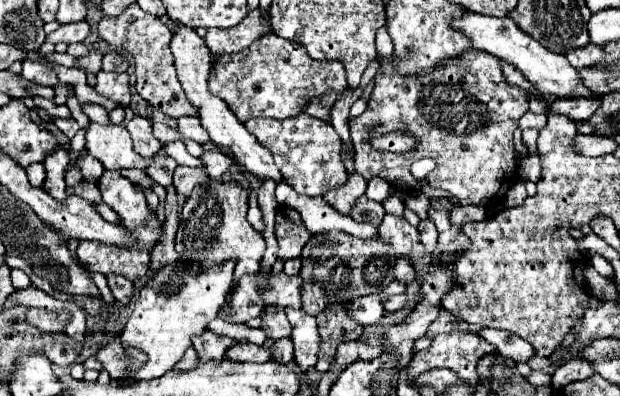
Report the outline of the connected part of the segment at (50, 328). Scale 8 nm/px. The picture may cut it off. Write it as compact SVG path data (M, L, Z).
M29 308L29 312L27 312L27 322L35 324L43 332L63 332L67 320L69 320L67 312L55 314L55 312L45 312L45 310L37 310L37 308Z

